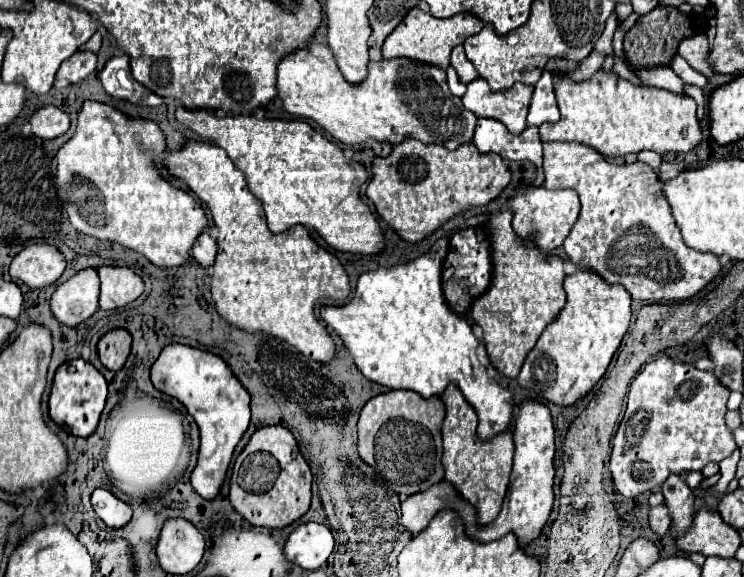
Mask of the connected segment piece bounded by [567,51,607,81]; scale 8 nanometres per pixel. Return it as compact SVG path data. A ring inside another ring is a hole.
M591 51L591 55L587 59L583 59L583 63L575 69L575 71L567 71L567 77L571 81L583 81L583 79L589 79L591 75L595 75L601 67L603 67L603 61L605 61L607 55L601 55L597 51Z

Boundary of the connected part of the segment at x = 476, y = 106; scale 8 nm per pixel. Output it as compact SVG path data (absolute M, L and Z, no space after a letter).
M475 79L467 85L463 105L477 117L501 121L511 133L519 135L527 127L527 107L533 87L515 83L515 87L493 93L485 79Z

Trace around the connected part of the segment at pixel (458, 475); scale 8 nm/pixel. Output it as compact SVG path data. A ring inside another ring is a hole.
M449 385L443 403L447 409L445 421L443 421L443 467L445 467L445 481L451 483L457 493L475 507L479 525L491 523L499 511L501 503L505 499L505 491L509 487L509 475L511 475L511 463L513 463L513 437L511 431L501 433L499 437L493 437L489 441L477 439L477 415L473 407L463 399L463 395L457 391L457 387Z

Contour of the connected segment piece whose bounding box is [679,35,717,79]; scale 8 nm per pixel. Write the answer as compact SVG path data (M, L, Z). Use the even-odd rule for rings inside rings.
M693 35L689 39L683 39L679 45L679 55L701 75L711 79L717 71L713 65L707 61L709 55L709 41L705 35Z

